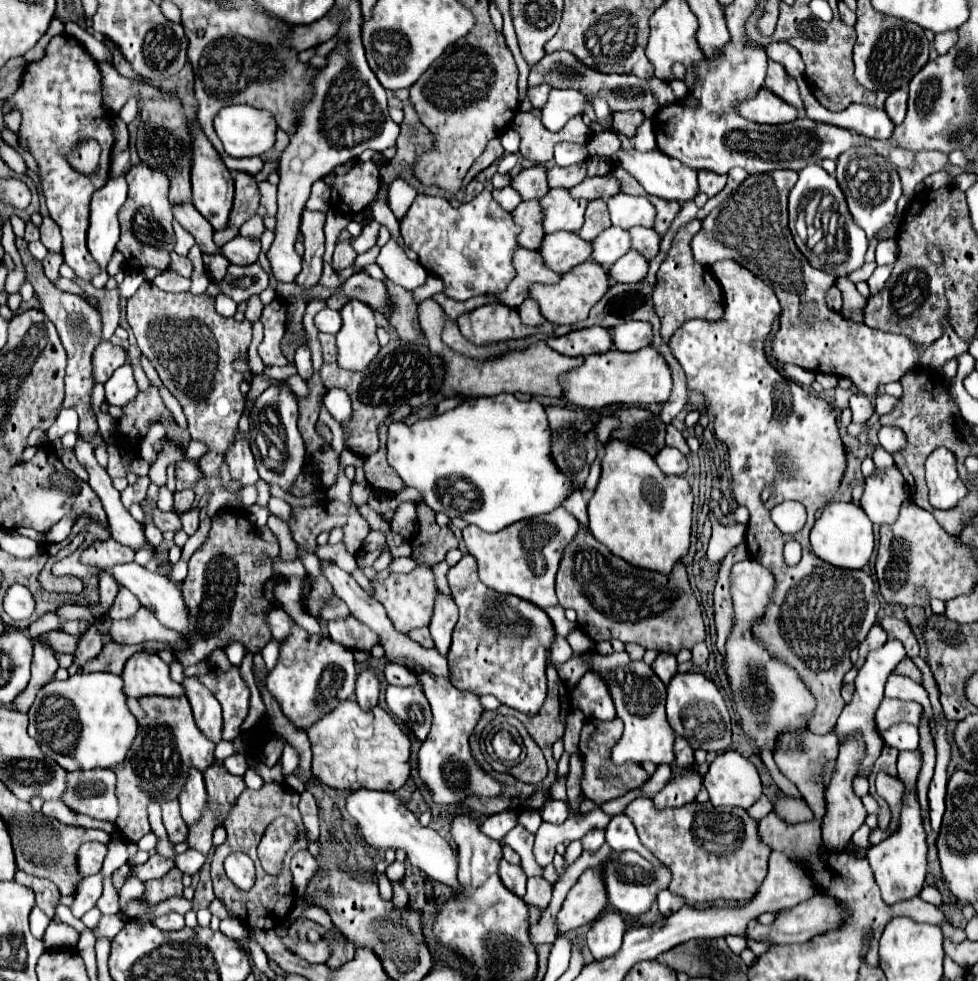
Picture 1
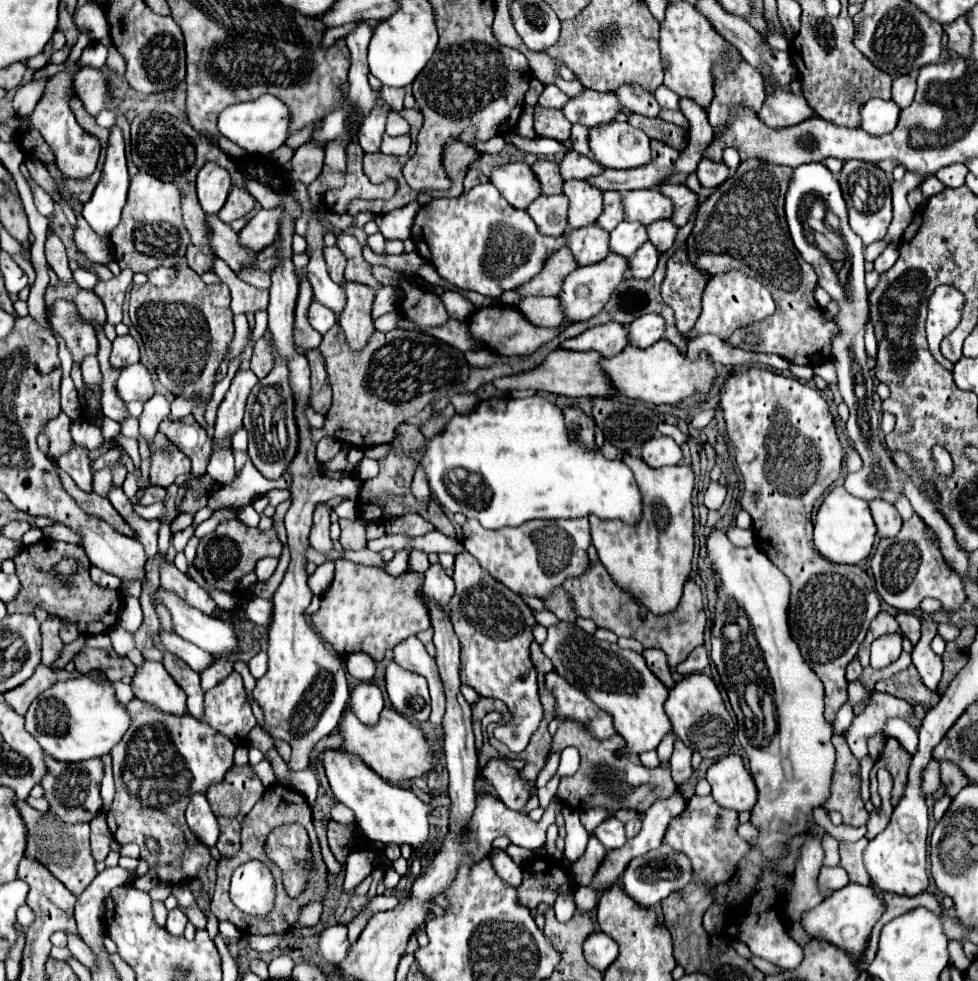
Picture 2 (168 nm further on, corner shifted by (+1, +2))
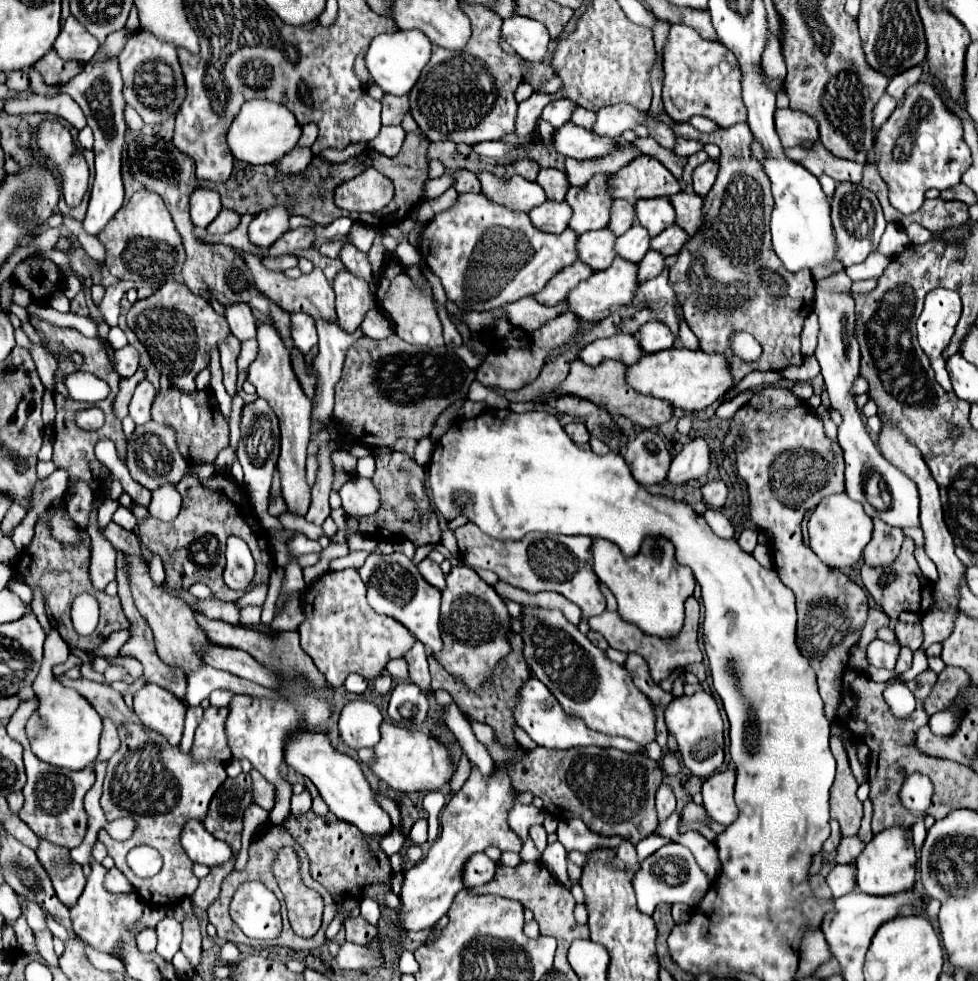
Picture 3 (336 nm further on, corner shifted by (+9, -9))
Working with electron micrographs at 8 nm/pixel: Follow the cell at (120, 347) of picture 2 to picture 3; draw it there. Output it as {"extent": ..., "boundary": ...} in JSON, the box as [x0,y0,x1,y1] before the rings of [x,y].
{"extent":[112,345,138,377],"boundary":[[[132,345],[114,351],[112,365],[120,377],[132,377],[138,369],[138,351]]]}

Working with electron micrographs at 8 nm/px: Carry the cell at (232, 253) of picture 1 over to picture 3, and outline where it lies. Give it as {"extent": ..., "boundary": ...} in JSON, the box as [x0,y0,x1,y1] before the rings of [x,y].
{"extent":[248,207,290,249],"boundary":[[[272,207],[258,213],[248,229],[250,241],[260,249],[268,249],[278,237],[288,231],[288,217],[290,213],[286,207]]]}

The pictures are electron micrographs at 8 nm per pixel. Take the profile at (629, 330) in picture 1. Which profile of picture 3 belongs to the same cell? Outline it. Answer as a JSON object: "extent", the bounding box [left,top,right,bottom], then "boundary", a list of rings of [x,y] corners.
{"extent":[638,323,674,353],"boundary":[[[644,323],[638,331],[638,343],[644,353],[654,353],[662,349],[670,349],[674,345],[674,335],[664,323]]]}

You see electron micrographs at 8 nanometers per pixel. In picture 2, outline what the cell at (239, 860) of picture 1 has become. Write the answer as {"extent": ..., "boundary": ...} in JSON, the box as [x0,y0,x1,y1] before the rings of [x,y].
{"extent":[230,860,275,918],"boundary":[[[250,860],[234,870],[230,884],[230,900],[246,914],[264,918],[275,899],[274,878],[262,862]]]}

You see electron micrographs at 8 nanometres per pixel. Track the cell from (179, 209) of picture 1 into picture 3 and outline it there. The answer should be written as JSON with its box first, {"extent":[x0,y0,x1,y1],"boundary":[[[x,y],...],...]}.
{"extent":[238,251,336,321],"boundary":[[[238,251],[240,257],[246,261],[248,269],[252,271],[252,279],[256,283],[256,289],[260,289],[268,299],[272,299],[278,307],[282,307],[288,313],[294,311],[304,311],[316,319],[326,319],[326,321],[336,321],[336,311],[334,311],[334,291],[332,285],[328,283],[328,279],[324,277],[322,269],[314,267],[314,271],[310,275],[300,275],[298,279],[288,279],[282,271],[270,271],[262,265],[260,257],[246,253],[246,251]]]}

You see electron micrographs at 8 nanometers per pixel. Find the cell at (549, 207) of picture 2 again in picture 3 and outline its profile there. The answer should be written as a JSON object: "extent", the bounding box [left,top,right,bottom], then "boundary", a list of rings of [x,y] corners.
{"extent":[528,201,572,235],"boundary":[[[544,201],[536,209],[532,209],[528,215],[530,215],[530,221],[536,229],[540,229],[544,233],[558,235],[568,227],[568,219],[572,215],[572,209],[566,201],[562,201],[562,203]]]}

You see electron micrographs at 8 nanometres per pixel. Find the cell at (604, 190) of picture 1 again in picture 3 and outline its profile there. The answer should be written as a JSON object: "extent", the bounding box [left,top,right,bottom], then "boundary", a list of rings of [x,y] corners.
{"extent":[608,155,680,199],"boundary":[[[638,155],[608,179],[608,191],[614,199],[648,199],[670,197],[680,191],[678,179],[650,155]]]}

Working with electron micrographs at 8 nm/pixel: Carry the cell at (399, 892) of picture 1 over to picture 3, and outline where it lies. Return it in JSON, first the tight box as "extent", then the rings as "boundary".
{"extent":[344,915,378,945],"boundary":[[[358,915],[358,917],[348,917],[348,919],[344,921],[344,927],[346,927],[346,941],[358,943],[358,945],[364,945],[366,941],[370,941],[370,939],[378,933],[376,925],[368,923],[362,915]]]}

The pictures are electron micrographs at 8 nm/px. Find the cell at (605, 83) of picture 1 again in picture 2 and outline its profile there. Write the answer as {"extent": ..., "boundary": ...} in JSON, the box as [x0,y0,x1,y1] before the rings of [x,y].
{"extent":[616,86,660,118],"boundary":[[[624,86],[616,94],[620,96],[620,102],[624,104],[626,110],[632,110],[632,112],[648,116],[648,118],[658,118],[660,116],[660,106],[658,106],[654,94],[644,92],[642,88]]]}

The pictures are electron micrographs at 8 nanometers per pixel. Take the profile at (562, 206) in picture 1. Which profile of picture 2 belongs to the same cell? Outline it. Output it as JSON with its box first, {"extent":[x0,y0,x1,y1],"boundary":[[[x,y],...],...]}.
{"extent":[564,180,604,228],"boundary":[[[568,180],[564,184],[564,194],[570,198],[568,224],[572,228],[584,228],[596,222],[604,210],[602,190],[586,180]]]}

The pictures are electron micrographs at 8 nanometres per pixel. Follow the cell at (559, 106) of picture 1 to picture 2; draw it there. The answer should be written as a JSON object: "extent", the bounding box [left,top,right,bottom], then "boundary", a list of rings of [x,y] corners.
{"extent":[562,90,624,126],"boundary":[[[584,90],[580,98],[570,98],[568,104],[562,108],[564,116],[572,124],[584,124],[584,126],[598,126],[610,122],[618,114],[622,114],[622,110],[624,106],[620,104],[614,92],[602,94],[594,90]]]}

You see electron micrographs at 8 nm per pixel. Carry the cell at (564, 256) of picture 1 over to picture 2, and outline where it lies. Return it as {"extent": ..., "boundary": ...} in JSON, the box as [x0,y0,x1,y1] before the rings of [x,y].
{"extent":[566,224,610,266],"boundary":[[[590,224],[586,228],[578,228],[566,234],[568,248],[574,252],[580,266],[600,262],[608,256],[610,252],[608,236],[610,234],[604,228],[600,228],[598,224]]]}

